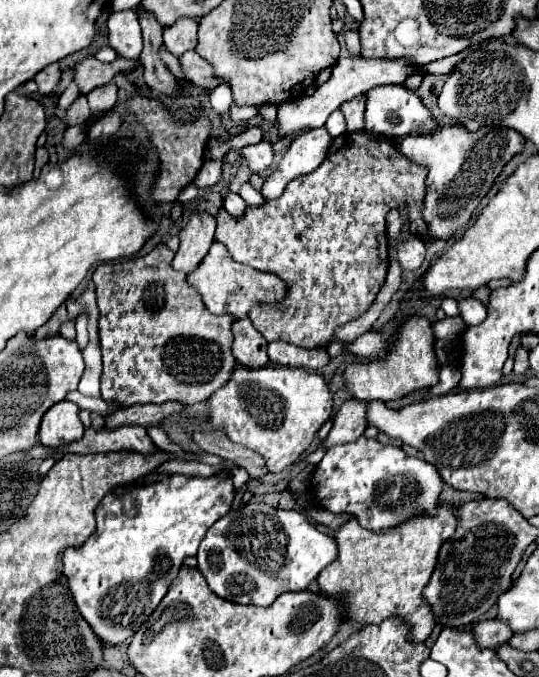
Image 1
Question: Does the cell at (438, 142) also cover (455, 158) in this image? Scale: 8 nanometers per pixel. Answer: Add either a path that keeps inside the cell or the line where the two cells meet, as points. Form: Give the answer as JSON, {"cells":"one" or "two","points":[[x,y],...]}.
{"cells":"one","points":[[442,155]]}

